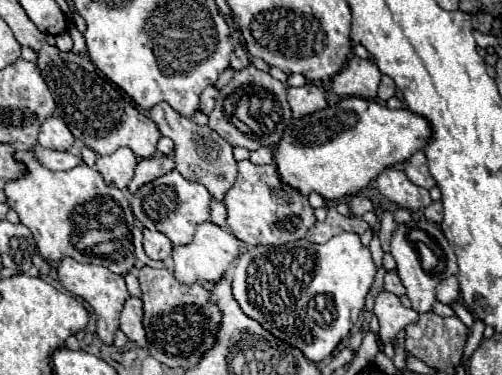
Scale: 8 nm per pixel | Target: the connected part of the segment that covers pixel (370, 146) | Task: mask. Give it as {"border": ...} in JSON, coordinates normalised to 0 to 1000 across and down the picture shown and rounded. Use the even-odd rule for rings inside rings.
{"border":[[[689,259],[673,269],[665,285],[586,317],[570,339],[558,381],[546,392],[546,435],[558,483],[586,499],[606,525],[614,525],[618,515],[637,515],[645,531],[677,536],[685,525],[717,515],[769,445],[785,445],[789,435],[809,429],[821,408],[845,397],[853,371],[857,371],[857,333],[845,312],[825,307],[813,291],[781,296],[769,280],[721,259]]]}

